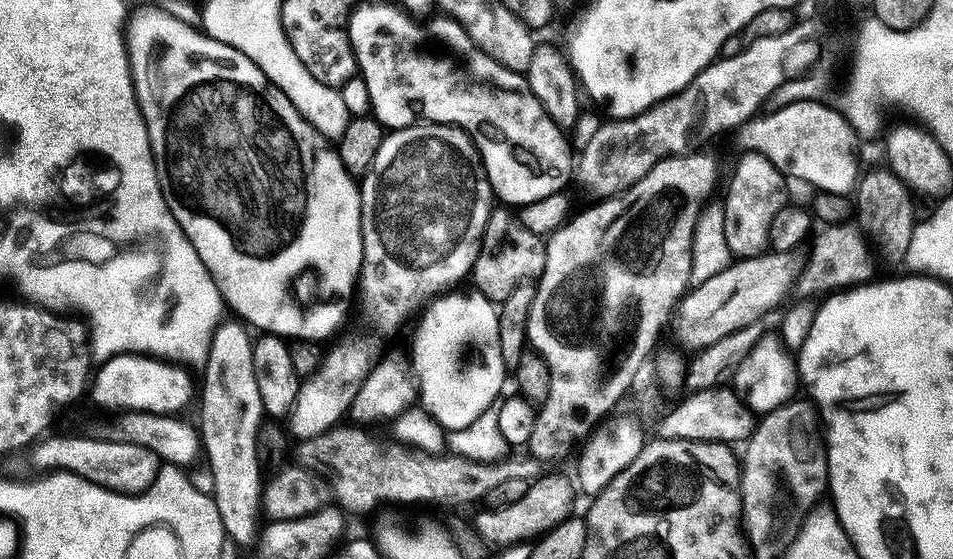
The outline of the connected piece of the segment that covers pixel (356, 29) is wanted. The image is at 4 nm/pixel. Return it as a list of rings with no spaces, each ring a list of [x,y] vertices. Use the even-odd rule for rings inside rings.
[[[357,3],[352,11],[352,17],[349,20],[348,37],[352,43],[352,49],[356,55],[357,69],[362,73],[366,82],[366,90],[370,90],[373,115],[375,119],[383,125],[385,129],[395,130],[397,128],[407,128],[409,124],[428,121],[433,124],[455,124],[457,128],[463,128],[465,132],[471,136],[476,144],[476,148],[480,151],[480,160],[484,164],[484,169],[488,175],[488,181],[492,187],[492,195],[497,201],[503,202],[505,205],[523,206],[530,202],[538,202],[542,198],[546,198],[555,192],[564,192],[567,189],[568,179],[574,176],[574,152],[572,156],[572,148],[568,145],[565,129],[562,129],[552,120],[550,114],[546,112],[542,106],[542,102],[538,102],[538,98],[530,90],[527,79],[521,73],[510,70],[506,66],[502,66],[498,62],[494,62],[494,58],[490,58],[482,49],[476,46],[466,34],[466,30],[454,19],[440,18],[440,21],[433,26],[428,32],[428,37],[420,44],[420,35],[423,34],[424,28],[420,24],[415,24],[403,9],[395,5],[388,6],[386,4],[364,4]]]

